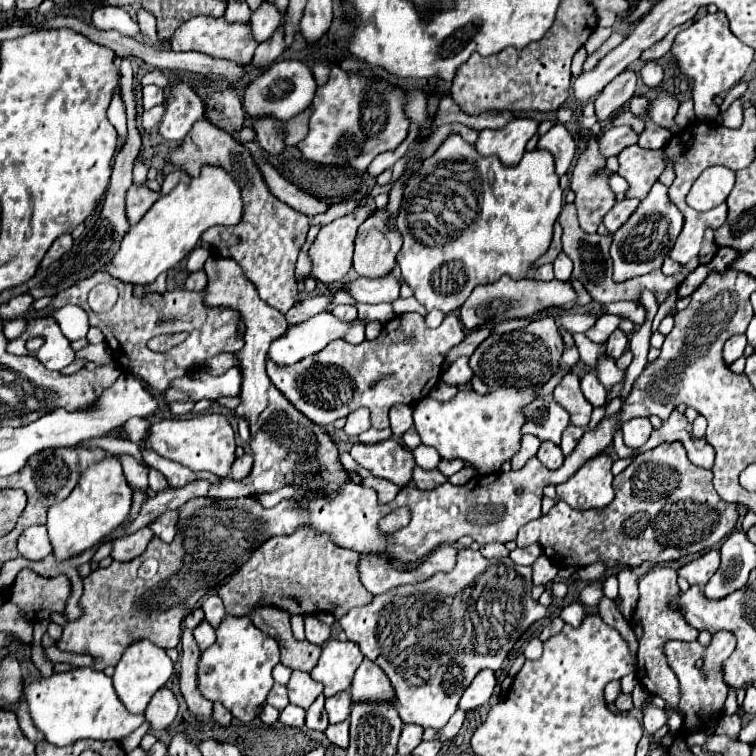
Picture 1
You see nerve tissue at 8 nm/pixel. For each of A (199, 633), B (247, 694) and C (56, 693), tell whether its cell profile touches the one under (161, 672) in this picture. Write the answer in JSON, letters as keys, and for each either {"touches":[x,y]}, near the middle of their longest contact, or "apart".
{"A":"apart","B":"apart","C":{"touches":[122,702]}}

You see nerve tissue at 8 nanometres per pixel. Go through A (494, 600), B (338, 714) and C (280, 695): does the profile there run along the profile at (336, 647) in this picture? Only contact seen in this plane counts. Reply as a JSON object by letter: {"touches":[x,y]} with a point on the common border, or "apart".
{"A":{"touches":[358,647]},"B":{"touches":[337,692]},"C":"apart"}

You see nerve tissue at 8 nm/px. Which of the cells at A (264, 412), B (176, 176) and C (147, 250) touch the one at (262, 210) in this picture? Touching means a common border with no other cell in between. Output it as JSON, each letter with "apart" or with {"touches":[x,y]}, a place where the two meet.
{"A":{"touches":[250,282]},"B":{"touches":[185,172]},"C":{"touches":[240,194]}}

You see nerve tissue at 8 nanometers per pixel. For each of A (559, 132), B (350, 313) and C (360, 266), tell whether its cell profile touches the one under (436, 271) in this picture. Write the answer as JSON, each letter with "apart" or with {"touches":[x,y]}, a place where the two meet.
{"A":{"touches":[553,159]},"B":"apart","C":{"touches":[396,213]}}

